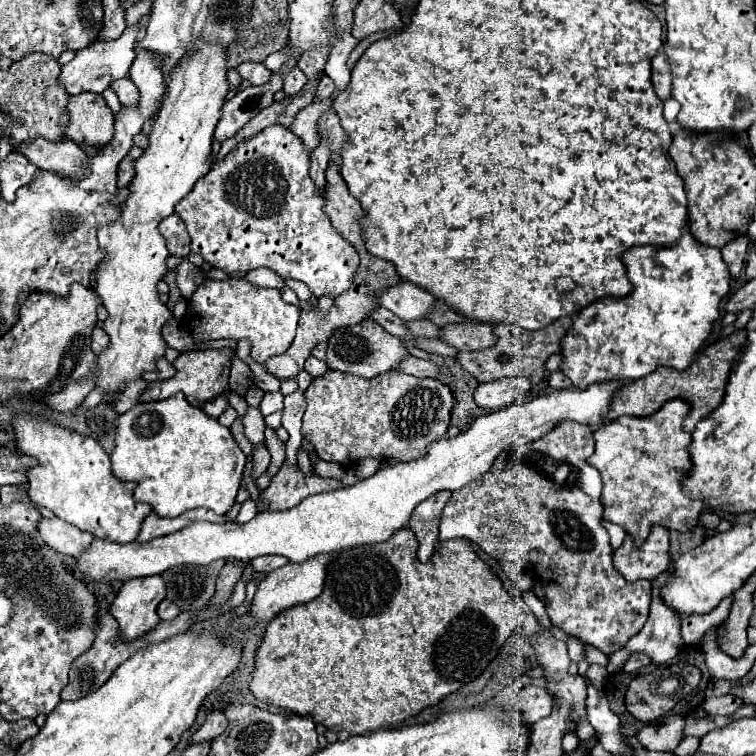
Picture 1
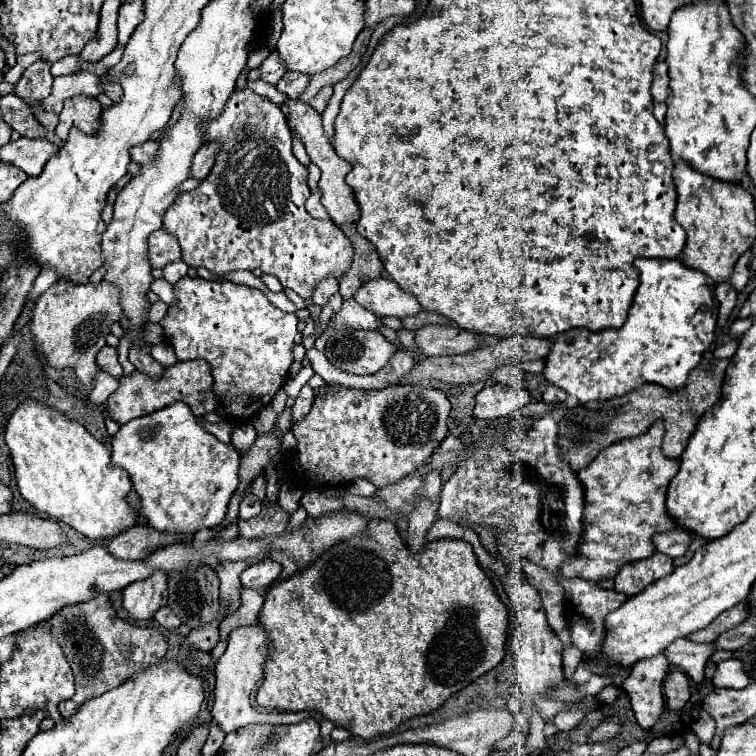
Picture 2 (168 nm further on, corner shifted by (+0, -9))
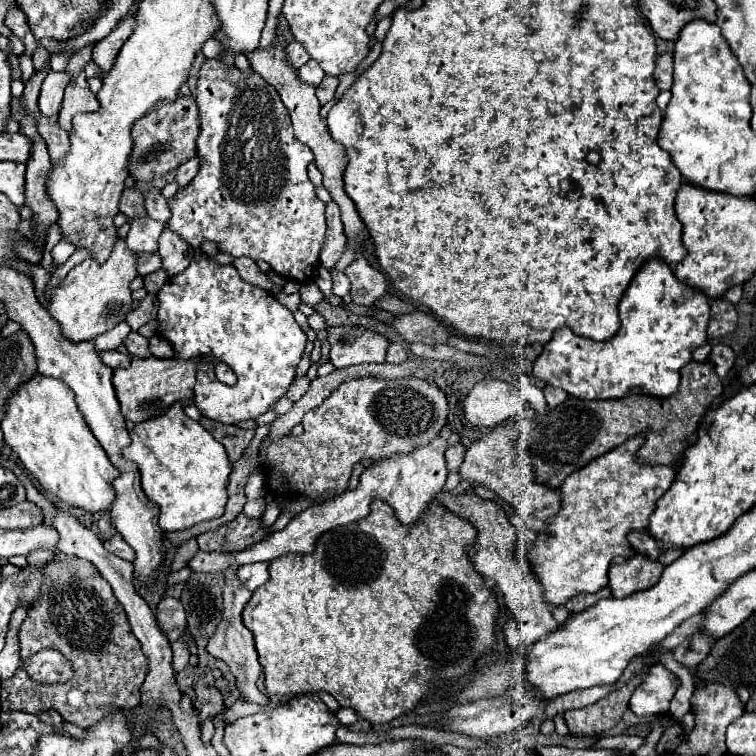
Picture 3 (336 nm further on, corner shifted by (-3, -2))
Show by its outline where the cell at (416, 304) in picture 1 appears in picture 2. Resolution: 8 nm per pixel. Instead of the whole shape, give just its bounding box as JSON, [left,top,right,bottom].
[355,277,421,319]

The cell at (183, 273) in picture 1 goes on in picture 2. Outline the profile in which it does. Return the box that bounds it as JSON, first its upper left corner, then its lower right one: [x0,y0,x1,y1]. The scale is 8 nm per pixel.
[163,261,187,285]

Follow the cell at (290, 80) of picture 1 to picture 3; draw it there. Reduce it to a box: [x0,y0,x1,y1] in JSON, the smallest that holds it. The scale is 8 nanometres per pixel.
[298,60,326,86]

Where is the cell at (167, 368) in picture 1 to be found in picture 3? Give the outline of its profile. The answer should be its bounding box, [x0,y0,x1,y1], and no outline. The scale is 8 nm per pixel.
[124,332,150,358]

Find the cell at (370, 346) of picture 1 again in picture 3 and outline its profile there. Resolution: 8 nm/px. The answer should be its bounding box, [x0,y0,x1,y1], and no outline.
[328,326,388,368]

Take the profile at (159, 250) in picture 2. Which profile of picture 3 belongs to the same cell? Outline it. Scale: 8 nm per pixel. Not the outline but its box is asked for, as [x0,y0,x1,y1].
[126,218,164,252]

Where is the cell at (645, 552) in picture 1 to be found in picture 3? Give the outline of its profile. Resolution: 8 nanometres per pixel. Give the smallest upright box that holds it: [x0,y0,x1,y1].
[608,554,662,598]

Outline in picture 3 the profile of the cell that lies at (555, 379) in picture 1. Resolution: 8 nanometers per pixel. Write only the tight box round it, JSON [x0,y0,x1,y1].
[544,386,568,408]

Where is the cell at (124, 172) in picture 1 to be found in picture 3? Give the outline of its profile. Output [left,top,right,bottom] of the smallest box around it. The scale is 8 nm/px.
[120,188,146,220]

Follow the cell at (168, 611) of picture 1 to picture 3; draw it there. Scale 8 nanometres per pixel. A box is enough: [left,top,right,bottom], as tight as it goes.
[156,596,186,632]

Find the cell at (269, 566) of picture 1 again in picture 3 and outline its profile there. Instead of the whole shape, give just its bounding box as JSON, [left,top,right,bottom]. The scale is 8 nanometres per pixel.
[236,562,268,592]

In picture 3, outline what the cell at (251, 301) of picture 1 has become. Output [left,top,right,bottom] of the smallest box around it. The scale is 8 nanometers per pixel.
[158,254,306,424]

